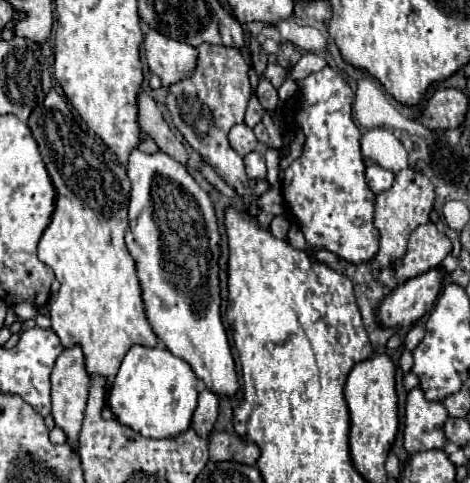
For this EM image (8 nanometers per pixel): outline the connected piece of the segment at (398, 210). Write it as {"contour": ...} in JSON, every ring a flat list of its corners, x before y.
{"contour":[[405,168,401,172,395,174,395,182,389,190,377,194,377,202,375,202,375,228,379,230,379,252,377,256,369,262,375,268,385,268,397,260,403,258,405,250,407,250,407,238,409,234,425,224,429,220,429,214,433,210,433,200,435,200,435,192,433,192,433,184,415,168]]}

